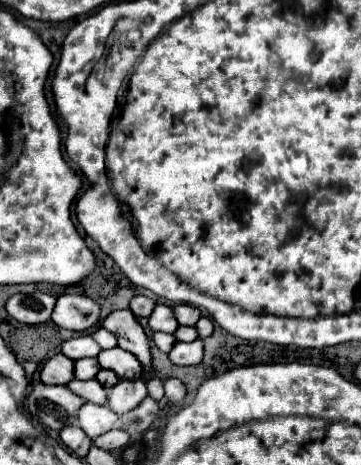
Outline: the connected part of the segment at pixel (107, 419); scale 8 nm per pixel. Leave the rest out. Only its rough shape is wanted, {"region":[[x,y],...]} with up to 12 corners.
{"region":[[83,404],[79,426],[91,440],[113,430],[119,416],[105,404]]}

